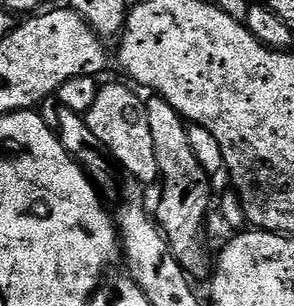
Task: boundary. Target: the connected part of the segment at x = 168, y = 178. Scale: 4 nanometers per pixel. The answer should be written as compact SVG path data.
M159 96L149 97L144 107L154 140L154 157L158 159L160 169L160 203L156 210L154 206L155 220L185 274L193 279L207 279L210 274L210 258L208 262L208 250L204 247L204 221L208 218L208 209L214 206L212 186L208 183L211 182L210 175L202 172L202 166L190 149L188 128L179 112L170 108L166 99Z

